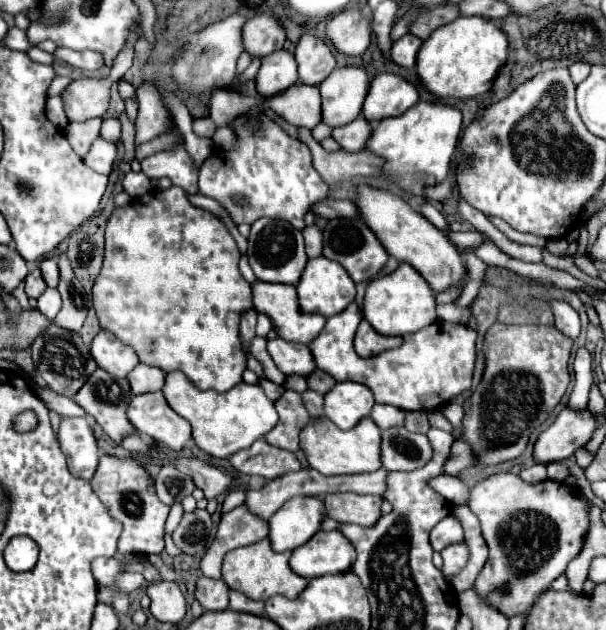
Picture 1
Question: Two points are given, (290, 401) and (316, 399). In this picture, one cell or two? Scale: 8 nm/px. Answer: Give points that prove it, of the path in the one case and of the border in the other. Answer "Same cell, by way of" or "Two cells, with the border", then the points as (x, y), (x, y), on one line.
Two cells, with the border (301, 394), (303, 404), (305, 405), (305, 408), (307, 409), (307, 412), (310, 414), (310, 417), (312, 419)

